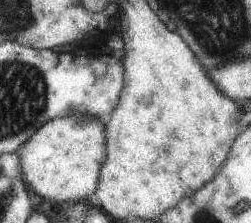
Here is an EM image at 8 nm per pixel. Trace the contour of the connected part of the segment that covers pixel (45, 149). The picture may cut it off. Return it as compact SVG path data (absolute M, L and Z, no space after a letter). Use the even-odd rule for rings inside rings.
M86 115L66 116L51 119L44 123L32 137L24 142L22 149L18 151L18 169L20 169L24 185L34 195L38 195L42 199L56 201L58 205L61 205L64 201L82 202L86 200L96 189L100 167L102 167L104 157L106 157L104 155L104 126L98 117L86 117Z

